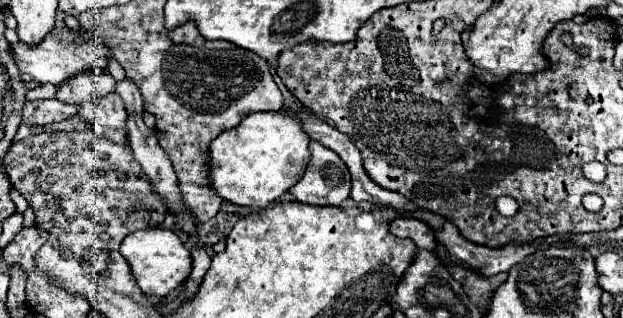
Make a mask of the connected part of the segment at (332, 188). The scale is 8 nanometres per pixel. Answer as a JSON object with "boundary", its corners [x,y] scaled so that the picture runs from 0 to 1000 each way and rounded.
{"boundary":[[[507,443],[498,450],[498,475],[501,500],[494,513],[494,531],[488,557],[465,594],[465,607],[475,619],[475,632],[491,645],[546,645],[552,626],[562,619],[562,544],[552,506],[536,475]]]}

